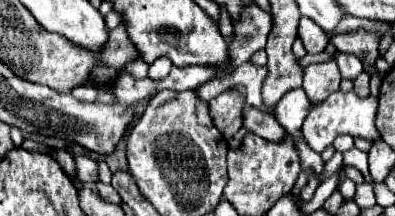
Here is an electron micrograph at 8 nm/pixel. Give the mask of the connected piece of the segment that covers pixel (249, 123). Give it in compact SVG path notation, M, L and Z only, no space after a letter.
M251 105L243 107L243 127L269 141L281 141L285 135L283 133L285 129L275 121L273 115L269 115L265 111L261 113L257 107L251 107Z

